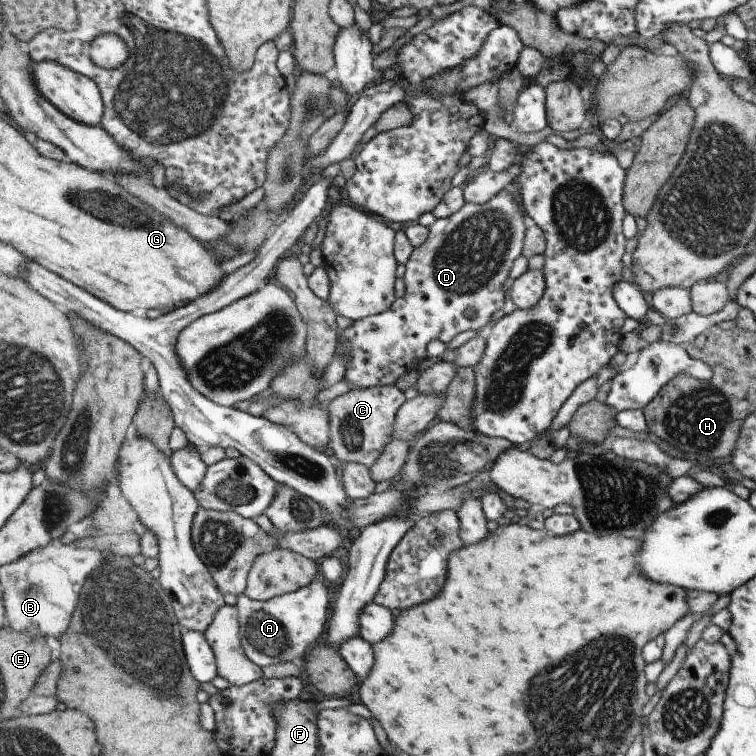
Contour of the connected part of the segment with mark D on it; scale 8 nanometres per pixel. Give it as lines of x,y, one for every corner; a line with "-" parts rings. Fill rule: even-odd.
505,188
487,204
466,202
459,212
449,218
439,219
430,226
427,242
414,249
413,256
405,265
402,276
405,294
385,312
361,320
341,331
337,352
347,358
345,382
358,389
394,385
399,376
415,370
418,362
429,358
429,342
440,340
449,344
457,334
465,330
479,330
493,323
493,314
501,310
505,302
505,280
513,268
513,262
524,253
528,213
522,198
515,191
-
475,310
477,316
469,318
467,312

